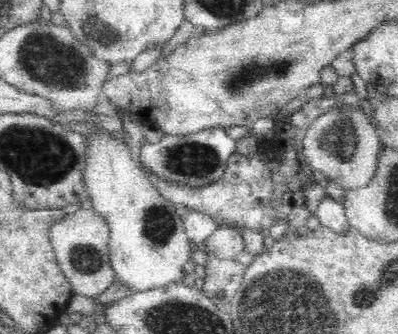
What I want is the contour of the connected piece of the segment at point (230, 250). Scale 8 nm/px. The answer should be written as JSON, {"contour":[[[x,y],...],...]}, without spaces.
{"contour":[[[218,227],[218,229],[203,242],[202,247],[207,248],[211,255],[219,259],[246,258],[246,244],[236,228]]]}

